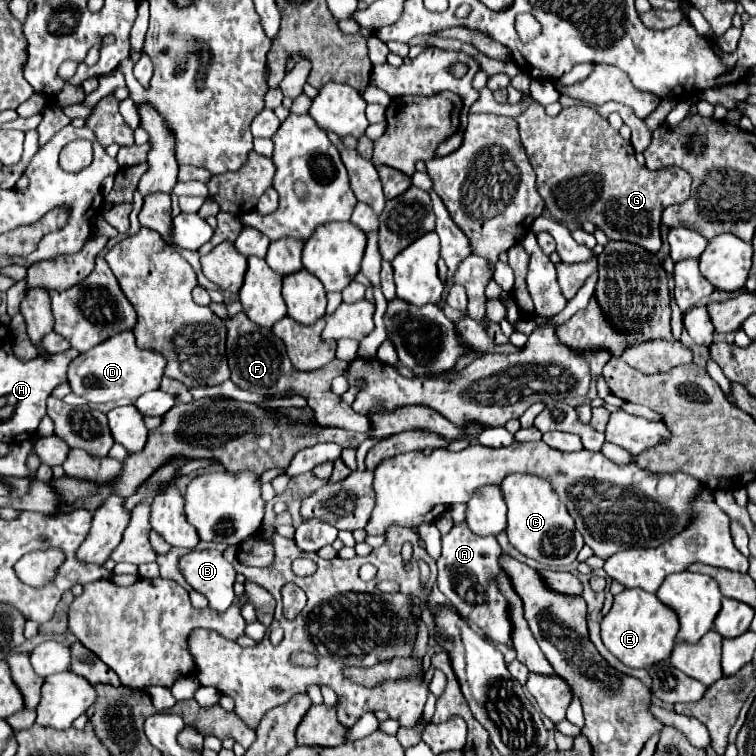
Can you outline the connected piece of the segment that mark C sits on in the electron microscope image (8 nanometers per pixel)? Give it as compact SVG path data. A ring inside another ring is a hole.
M510 474L508 478L504 478L500 488L508 506L506 534L510 544L524 556L544 564L546 568L560 570L572 564L578 552L582 550L584 540L582 534L576 530L568 510L562 506L560 498L552 490L552 486L546 480L532 474Z

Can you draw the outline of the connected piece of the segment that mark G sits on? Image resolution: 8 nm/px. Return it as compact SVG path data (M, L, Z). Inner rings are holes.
M530 102L528 108L516 116L518 130L522 144L526 148L528 160L538 176L536 186L540 196L546 202L546 210L556 222L570 224L572 220L576 224L582 224L590 220L592 224L600 226L610 240L628 240L634 242L648 252L660 250L660 214L666 206L684 202L690 196L690 174L682 168L666 168L652 172L648 168L642 168L634 158L634 148L630 140L624 140L606 118L602 118L594 108L590 106L570 106L564 108L558 116L550 118L544 112L544 106Z

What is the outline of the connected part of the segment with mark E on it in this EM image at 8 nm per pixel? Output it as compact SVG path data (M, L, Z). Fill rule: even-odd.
M624 590L614 598L612 610L602 620L604 646L630 668L650 668L656 662L668 660L674 648L674 636L678 632L676 612L664 606L656 594L644 590Z

